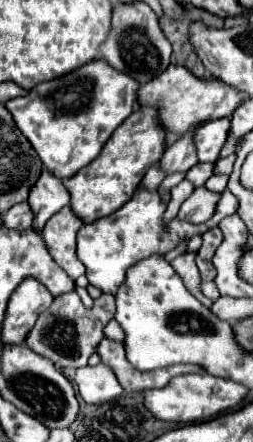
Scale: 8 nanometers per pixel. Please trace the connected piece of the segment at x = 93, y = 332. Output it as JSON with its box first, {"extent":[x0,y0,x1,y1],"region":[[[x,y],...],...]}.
{"extent":[25,291,115,369],"region":[[[73,291],[63,293],[53,299],[51,307],[45,313],[39,315],[25,343],[31,351],[51,359],[59,369],[79,369],[85,367],[91,353],[95,353],[99,341],[103,339],[103,327],[113,319],[113,315],[115,315],[115,297],[111,293],[103,293],[99,299],[95,299],[91,309],[87,309],[79,301],[79,297],[73,297]]]}

